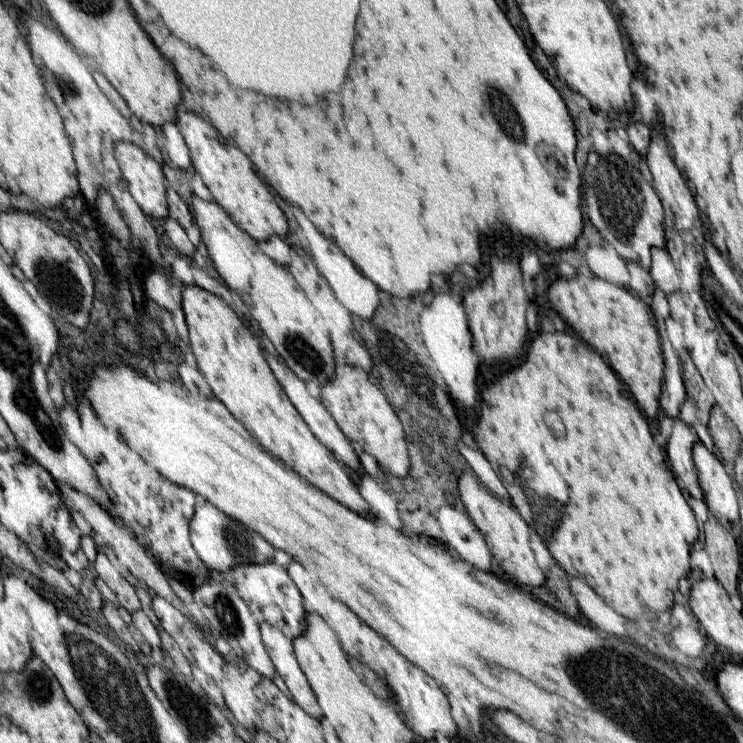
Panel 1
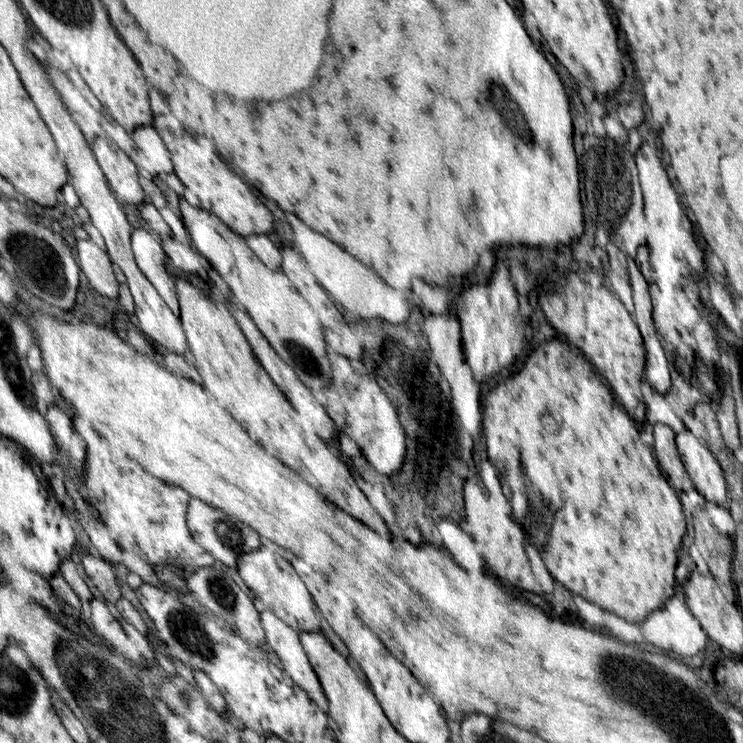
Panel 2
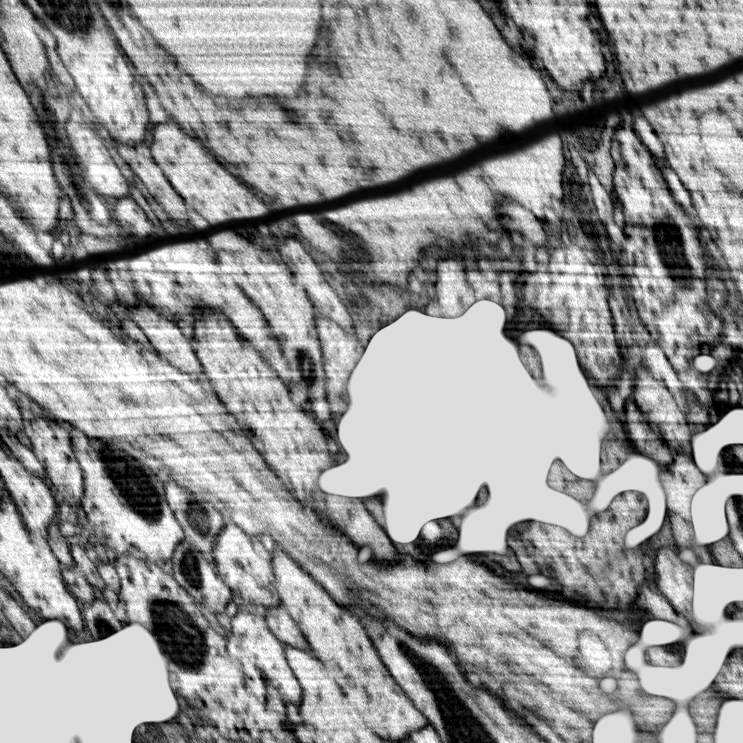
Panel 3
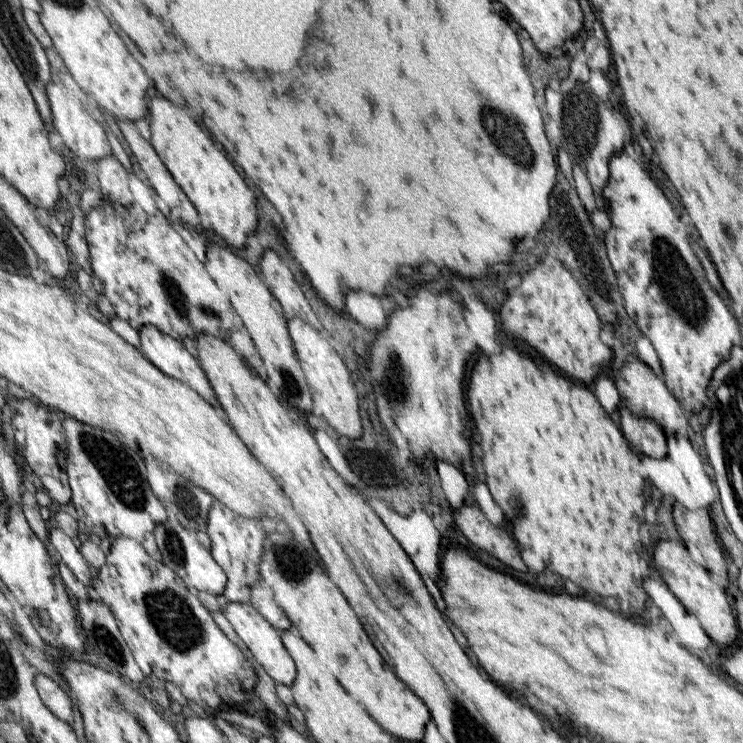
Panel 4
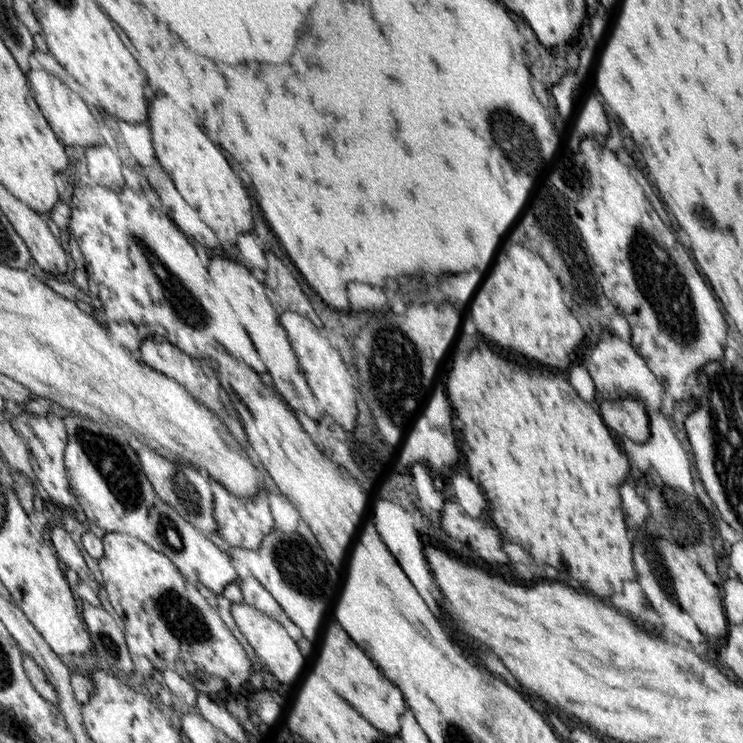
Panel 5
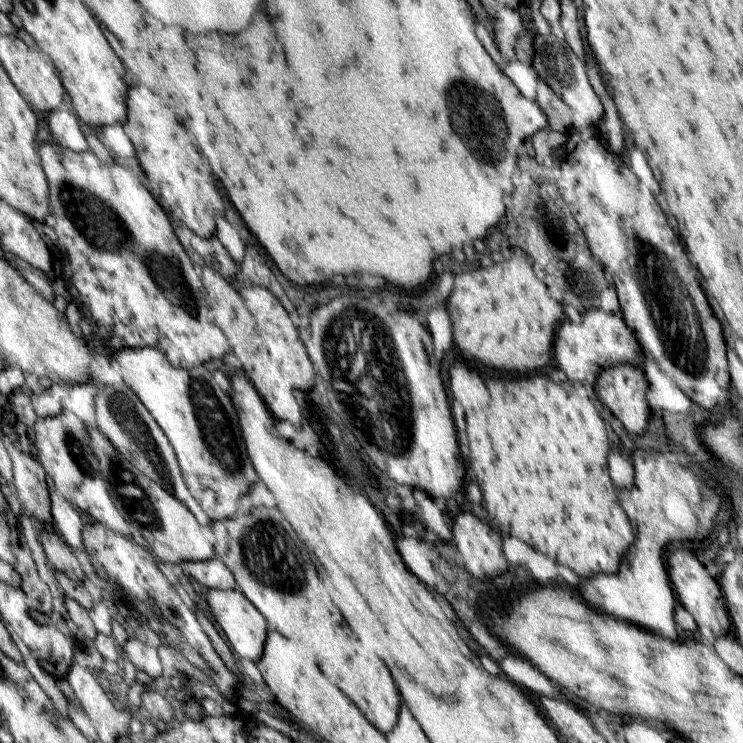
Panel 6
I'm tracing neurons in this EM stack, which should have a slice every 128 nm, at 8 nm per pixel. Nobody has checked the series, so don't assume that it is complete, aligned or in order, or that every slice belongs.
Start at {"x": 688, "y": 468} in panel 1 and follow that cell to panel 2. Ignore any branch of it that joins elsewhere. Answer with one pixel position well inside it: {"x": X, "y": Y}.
{"x": 664, "y": 448}

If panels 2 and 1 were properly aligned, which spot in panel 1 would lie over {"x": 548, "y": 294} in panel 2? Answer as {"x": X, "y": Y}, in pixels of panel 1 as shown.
{"x": 543, "y": 288}

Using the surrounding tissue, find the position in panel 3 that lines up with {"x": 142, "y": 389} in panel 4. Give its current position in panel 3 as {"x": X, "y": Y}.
{"x": 143, "y": 388}

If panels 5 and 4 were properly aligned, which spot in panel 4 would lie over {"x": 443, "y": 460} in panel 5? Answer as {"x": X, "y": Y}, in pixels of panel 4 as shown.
{"x": 459, "y": 468}

